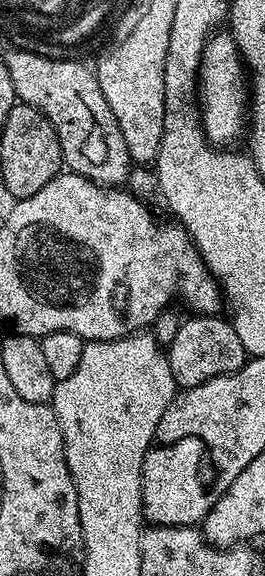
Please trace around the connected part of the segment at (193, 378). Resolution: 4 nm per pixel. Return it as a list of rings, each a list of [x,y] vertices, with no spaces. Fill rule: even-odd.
[[[190,315],[190,318],[185,318],[165,354],[172,367],[172,379],[179,390],[191,389],[200,383],[208,383],[208,379],[235,373],[248,360],[240,335],[236,335],[233,324],[222,315]]]

